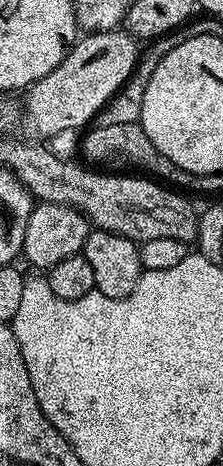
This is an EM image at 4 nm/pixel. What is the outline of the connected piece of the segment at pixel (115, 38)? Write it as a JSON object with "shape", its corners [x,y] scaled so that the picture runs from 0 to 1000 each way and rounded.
{"shape":[[[561,60],[386,71],[350,79],[278,133],[211,155],[193,172],[126,187],[112,219],[103,210],[112,255],[94,262],[99,275],[135,288],[117,290],[148,300],[202,300],[184,296],[238,296],[251,288],[291,288],[359,270],[395,273],[430,255],[435,242],[516,206],[516,197],[552,189],[605,146],[619,114],[619,84]]]}

